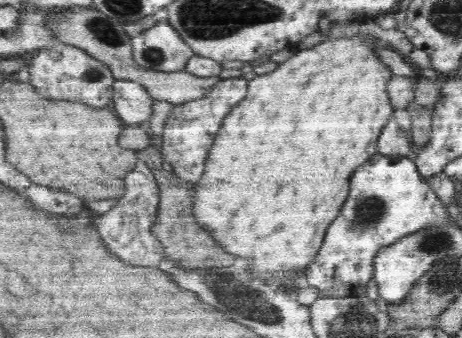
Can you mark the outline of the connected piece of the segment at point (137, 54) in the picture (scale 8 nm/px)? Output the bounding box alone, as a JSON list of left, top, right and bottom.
[130,22,193,72]

